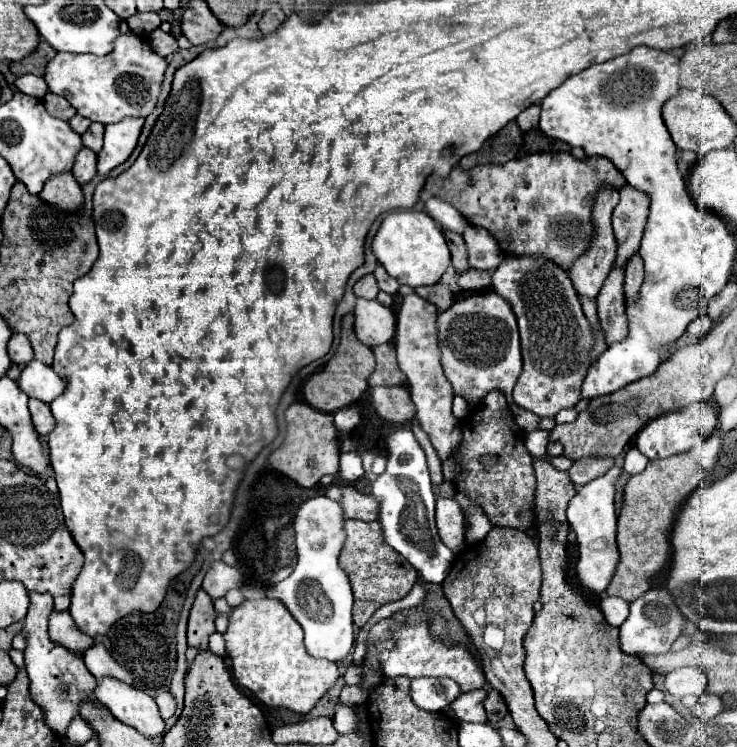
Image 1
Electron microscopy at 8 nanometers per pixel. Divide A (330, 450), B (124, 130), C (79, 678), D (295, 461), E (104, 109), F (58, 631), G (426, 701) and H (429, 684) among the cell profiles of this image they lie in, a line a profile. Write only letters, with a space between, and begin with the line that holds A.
A D
B
C
E
F
G H

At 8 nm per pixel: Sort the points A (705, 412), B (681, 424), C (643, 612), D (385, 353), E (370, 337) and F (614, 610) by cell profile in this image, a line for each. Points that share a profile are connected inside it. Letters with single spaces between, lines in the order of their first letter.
A B
C
D
E
F

